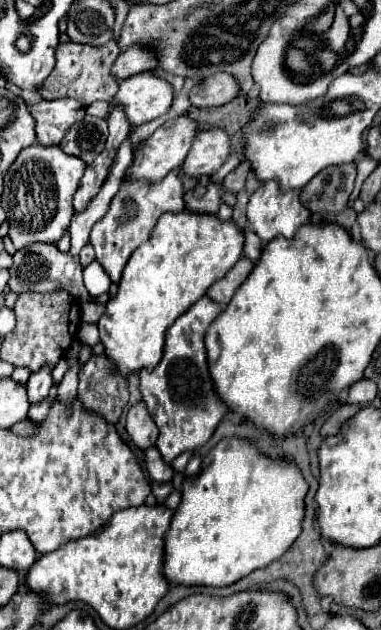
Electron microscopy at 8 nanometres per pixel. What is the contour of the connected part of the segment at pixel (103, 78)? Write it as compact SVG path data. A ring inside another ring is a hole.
M110 40L108 44L102 46L84 46L84 44L76 44L76 42L66 42L66 44L58 44L56 48L56 66L52 70L52 74L44 80L44 86L40 88L40 96L44 100L56 100L56 98L76 98L82 106L88 106L96 100L106 100L112 98L112 94L116 94L116 78L112 78L110 68L114 64L114 60L118 58L120 48L114 40Z

